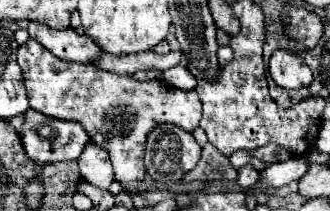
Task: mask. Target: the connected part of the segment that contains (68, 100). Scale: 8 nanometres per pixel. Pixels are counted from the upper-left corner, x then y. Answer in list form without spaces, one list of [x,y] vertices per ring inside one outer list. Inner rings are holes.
[[[28,40],[24,46],[18,48],[18,64],[24,74],[24,86],[30,100],[30,108],[56,118],[56,120],[70,120],[82,124],[86,134],[90,136],[90,142],[98,144],[100,148],[106,148],[110,154],[110,162],[114,166],[114,180],[122,184],[124,190],[130,190],[138,186],[146,178],[144,168],[144,146],[148,134],[158,124],[176,124],[184,128],[186,132],[194,132],[198,128],[198,120],[202,116],[202,102],[198,100],[198,94],[184,92],[178,88],[170,88],[162,80],[152,82],[140,82],[132,76],[120,76],[114,72],[98,70],[94,64],[80,64],[80,62],[66,62],[56,58],[52,52],[46,52],[46,48],[38,46],[36,40]]]

